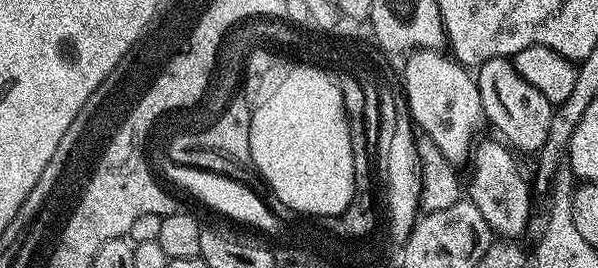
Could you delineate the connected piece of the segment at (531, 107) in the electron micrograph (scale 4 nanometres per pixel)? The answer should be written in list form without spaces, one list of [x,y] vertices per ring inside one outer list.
[[[503,56],[491,58],[480,65],[476,69],[475,79],[485,119],[497,127],[496,135],[518,153],[540,153],[543,142],[547,142],[547,130],[551,130],[553,103],[543,98],[543,94],[539,94],[539,90],[535,90],[535,86],[531,86],[531,82],[527,82],[519,70],[515,70],[512,59]]]

